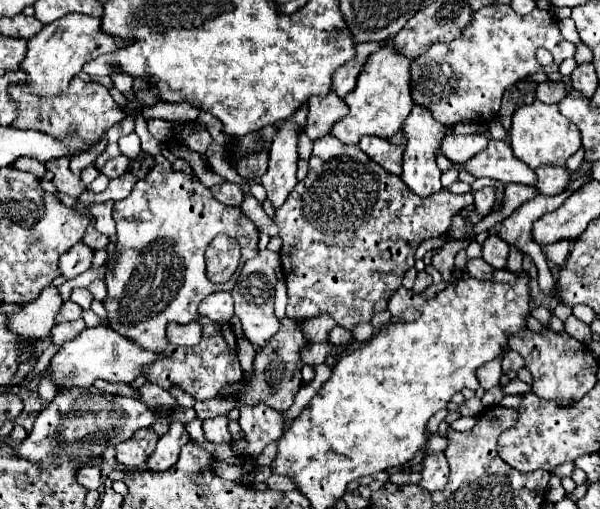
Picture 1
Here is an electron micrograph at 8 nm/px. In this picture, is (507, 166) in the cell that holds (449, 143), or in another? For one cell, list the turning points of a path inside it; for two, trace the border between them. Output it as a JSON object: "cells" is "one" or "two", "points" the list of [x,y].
{"cells":"two","points":[[463,165],[467,164],[471,157],[483,152],[483,149],[487,148],[489,138]]}

